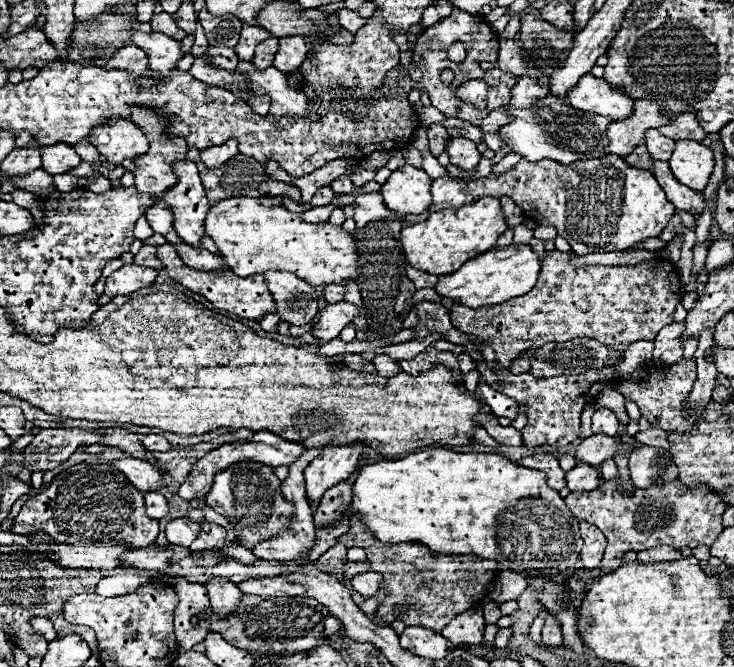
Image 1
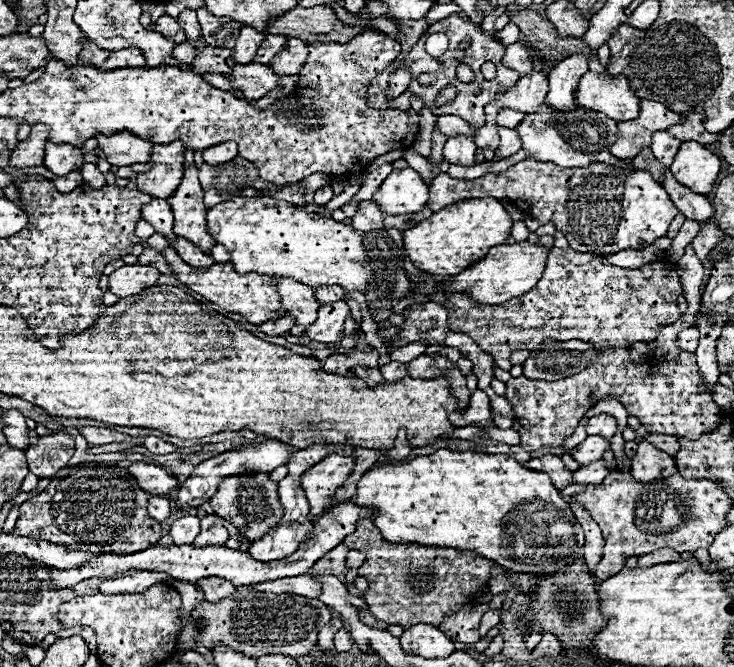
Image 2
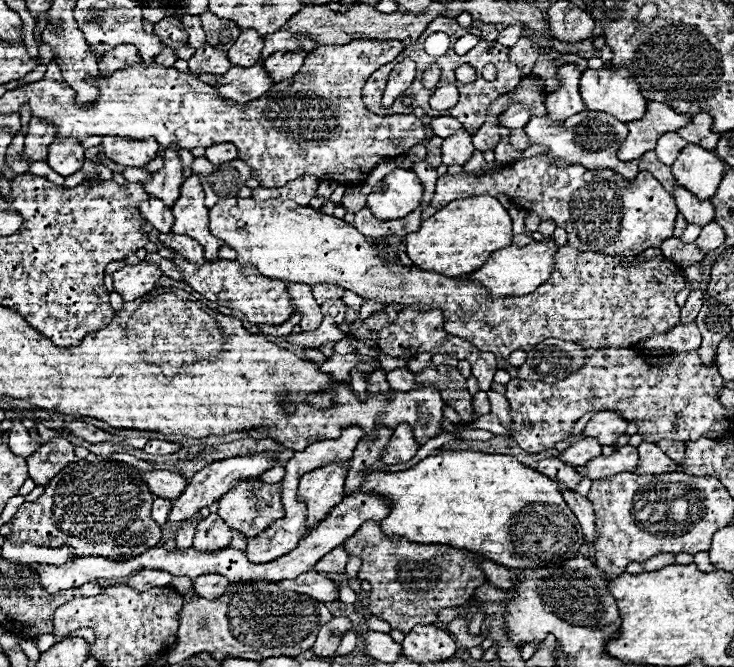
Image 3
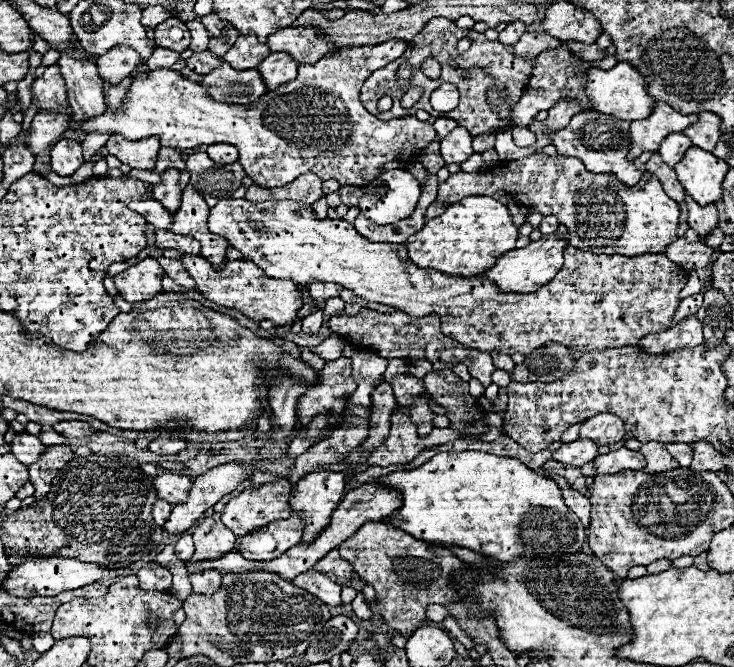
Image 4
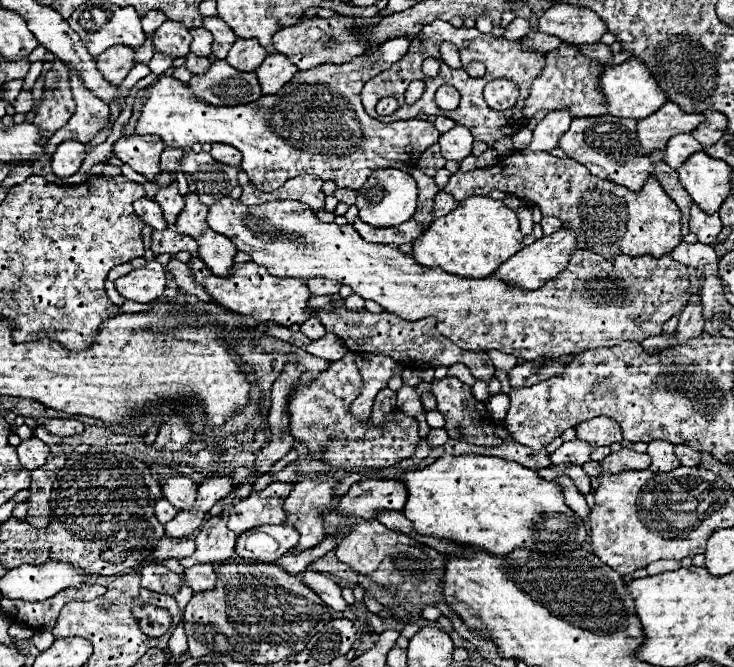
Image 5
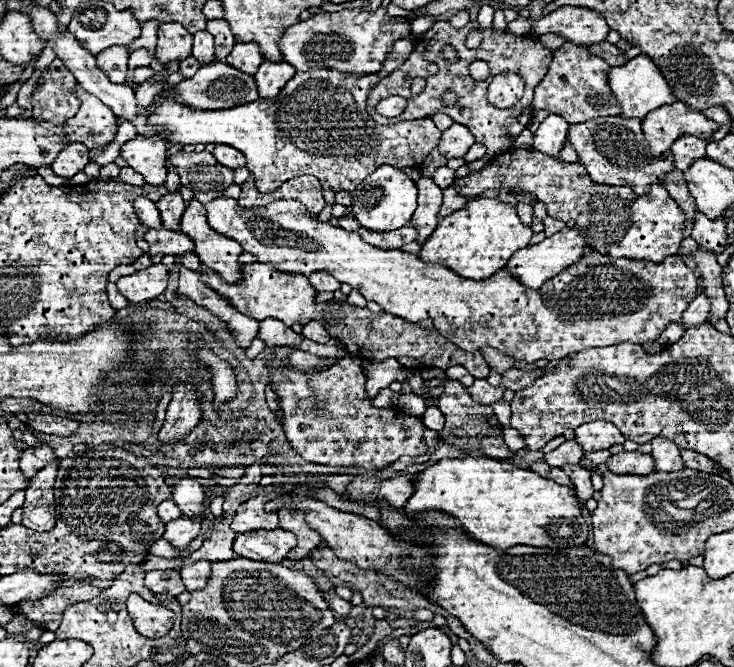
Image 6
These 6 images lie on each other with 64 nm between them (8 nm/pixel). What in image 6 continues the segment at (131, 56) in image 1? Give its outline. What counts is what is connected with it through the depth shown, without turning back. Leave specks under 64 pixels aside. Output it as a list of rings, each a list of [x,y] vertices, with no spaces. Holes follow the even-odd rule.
[[[110,46],[96,54],[98,68],[108,76],[114,84],[124,84],[128,70],[128,50],[126,46]]]

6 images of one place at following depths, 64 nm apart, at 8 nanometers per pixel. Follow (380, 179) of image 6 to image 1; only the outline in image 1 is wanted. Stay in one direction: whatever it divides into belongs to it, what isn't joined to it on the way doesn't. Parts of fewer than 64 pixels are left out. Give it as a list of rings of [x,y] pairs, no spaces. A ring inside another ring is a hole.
[[[406,164],[390,174],[386,184],[380,188],[380,196],[388,210],[398,214],[422,214],[432,202],[428,190],[430,184],[432,180],[424,170]]]

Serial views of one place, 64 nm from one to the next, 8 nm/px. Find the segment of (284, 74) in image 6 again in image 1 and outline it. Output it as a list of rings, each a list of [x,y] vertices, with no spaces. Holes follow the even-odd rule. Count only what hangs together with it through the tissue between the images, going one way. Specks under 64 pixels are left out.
[[[284,36],[280,38],[280,50],[274,56],[274,68],[284,74],[296,72],[308,56],[308,46],[304,36]]]

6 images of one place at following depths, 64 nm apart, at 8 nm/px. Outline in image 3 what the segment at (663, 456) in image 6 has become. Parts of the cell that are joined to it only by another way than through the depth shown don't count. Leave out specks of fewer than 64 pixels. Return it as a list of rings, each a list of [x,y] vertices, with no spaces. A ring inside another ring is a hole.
[[[642,442],[638,446],[638,454],[640,454],[640,466],[636,472],[640,474],[664,474],[678,470],[678,464],[652,442]]]

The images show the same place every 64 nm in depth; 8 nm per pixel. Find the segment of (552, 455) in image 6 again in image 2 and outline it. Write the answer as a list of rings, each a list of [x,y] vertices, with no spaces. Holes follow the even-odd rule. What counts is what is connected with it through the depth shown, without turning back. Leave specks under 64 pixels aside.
[[[588,436],[584,442],[580,442],[578,446],[574,446],[570,450],[570,456],[578,462],[578,464],[586,464],[586,462],[594,462],[600,460],[602,454],[610,448],[610,442],[600,438],[600,436]]]

